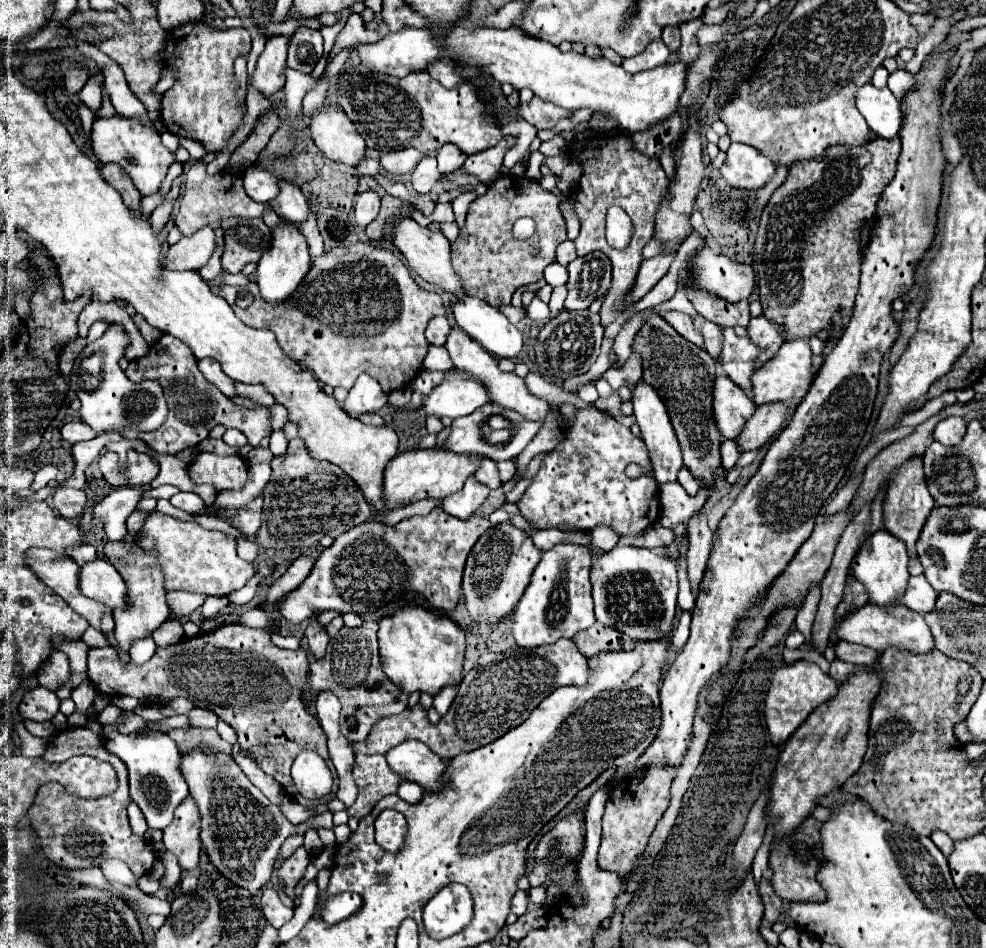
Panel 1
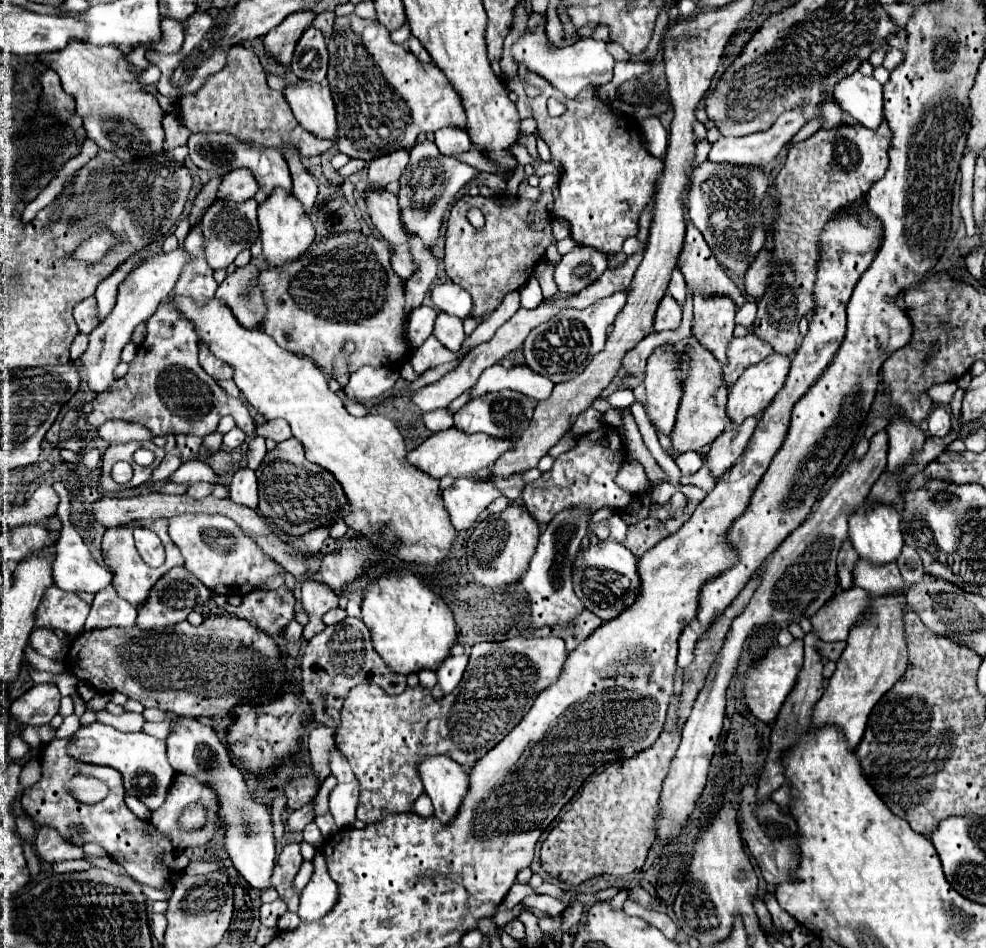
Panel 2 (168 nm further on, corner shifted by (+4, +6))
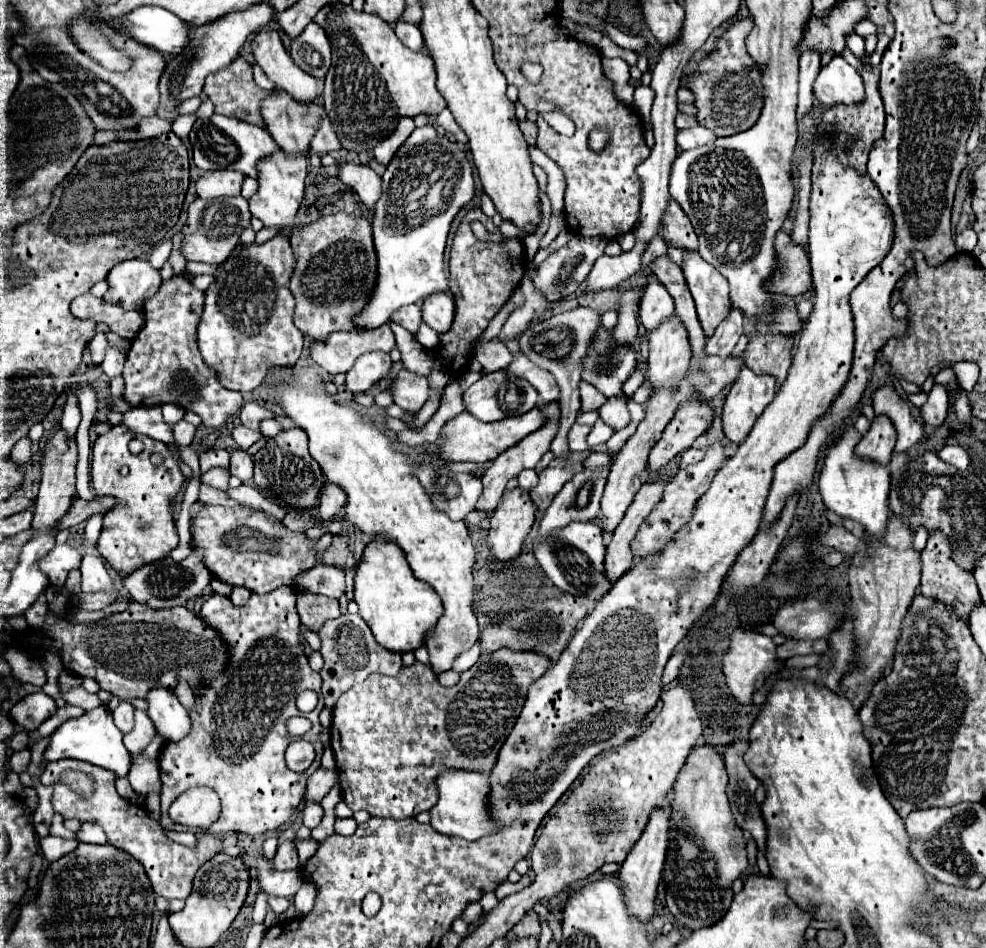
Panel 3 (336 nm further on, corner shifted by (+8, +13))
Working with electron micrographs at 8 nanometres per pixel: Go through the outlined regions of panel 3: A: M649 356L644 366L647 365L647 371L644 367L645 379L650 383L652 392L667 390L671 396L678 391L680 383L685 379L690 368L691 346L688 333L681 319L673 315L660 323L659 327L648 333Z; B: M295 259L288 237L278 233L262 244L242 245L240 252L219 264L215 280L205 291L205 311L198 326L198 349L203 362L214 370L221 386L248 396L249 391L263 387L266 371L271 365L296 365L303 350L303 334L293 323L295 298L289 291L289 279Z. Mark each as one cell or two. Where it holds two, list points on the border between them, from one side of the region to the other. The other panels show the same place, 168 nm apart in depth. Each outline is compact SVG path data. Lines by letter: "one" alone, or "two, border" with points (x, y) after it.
A: one
B: one

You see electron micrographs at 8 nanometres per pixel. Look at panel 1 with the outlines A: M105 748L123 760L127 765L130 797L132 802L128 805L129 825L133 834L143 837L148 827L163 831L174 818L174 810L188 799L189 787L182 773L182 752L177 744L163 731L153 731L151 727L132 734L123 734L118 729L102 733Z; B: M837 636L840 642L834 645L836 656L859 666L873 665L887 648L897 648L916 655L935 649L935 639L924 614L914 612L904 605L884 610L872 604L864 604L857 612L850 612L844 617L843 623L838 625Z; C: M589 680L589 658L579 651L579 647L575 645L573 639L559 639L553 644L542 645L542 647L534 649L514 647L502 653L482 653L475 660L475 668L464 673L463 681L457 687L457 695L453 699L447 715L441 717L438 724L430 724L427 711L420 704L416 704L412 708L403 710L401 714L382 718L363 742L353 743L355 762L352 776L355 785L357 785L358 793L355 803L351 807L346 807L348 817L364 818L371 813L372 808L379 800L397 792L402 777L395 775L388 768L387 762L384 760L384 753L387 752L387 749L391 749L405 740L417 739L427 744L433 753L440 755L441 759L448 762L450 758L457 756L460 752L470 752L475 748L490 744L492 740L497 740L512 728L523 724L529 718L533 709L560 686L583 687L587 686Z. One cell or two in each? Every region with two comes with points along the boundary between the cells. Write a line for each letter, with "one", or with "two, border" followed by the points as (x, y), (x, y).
A: two, border (132, 801), (138, 806), (148, 826)
B: two, border (840, 640), (865, 645), (881, 652)
C: one

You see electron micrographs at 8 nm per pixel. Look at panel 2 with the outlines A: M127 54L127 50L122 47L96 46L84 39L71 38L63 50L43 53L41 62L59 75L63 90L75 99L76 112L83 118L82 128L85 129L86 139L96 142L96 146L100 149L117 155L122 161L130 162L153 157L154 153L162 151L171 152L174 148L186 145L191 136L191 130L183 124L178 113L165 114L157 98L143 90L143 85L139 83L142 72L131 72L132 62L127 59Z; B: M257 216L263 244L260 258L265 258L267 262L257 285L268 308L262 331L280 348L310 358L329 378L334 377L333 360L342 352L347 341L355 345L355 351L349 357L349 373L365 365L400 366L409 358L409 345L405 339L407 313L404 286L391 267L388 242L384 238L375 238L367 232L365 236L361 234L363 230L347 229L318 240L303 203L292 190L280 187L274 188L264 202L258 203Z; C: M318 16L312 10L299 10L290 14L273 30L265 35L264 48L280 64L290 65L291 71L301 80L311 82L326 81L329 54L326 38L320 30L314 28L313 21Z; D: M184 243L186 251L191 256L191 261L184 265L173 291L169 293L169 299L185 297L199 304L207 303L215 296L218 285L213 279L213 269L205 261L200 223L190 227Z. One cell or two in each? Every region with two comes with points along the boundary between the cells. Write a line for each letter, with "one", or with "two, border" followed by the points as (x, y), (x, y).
A: two, border (166, 114), (163, 122), (162, 145), (164, 150)
B: two, border (316, 239), (298, 257), (287, 261), (283, 265), (267, 267)
C: two, border (311, 24), (296, 42), (290, 64)
D: one

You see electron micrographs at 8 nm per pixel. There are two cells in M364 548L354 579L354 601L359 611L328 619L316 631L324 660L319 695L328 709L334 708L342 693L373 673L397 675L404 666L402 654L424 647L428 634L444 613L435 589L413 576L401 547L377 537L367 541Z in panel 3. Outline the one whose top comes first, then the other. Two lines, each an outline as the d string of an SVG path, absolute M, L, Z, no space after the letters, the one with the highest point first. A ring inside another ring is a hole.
M377 537L367 541L364 548L365 551L356 567L357 575L354 579L354 601L359 606L359 615L371 629L377 643L385 649L398 654L404 654L408 651L415 652L419 647L425 646L428 634L432 633L437 621L444 613L441 599L431 585L425 584L424 581L413 576L405 554L397 544L386 541L384 537Z
M359 612L345 613L336 619L328 619L316 633L320 639L320 652L324 660L320 670L322 686L319 695L328 709L334 708L342 693L354 684L365 681L369 675L380 673L395 676L403 669L402 654L391 652L379 645Z

